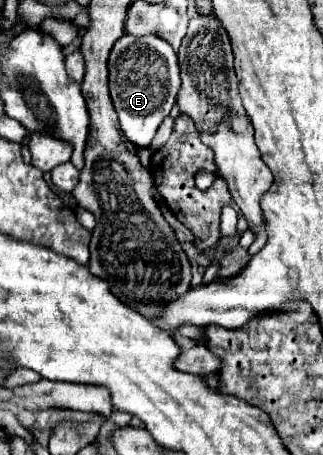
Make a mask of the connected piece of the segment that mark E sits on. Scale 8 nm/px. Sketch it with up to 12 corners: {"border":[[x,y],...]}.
{"border":[[124,34],[110,96],[126,138],[148,148],[180,92],[176,52]]}

